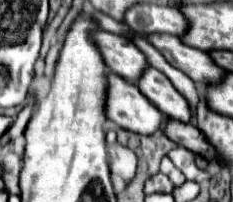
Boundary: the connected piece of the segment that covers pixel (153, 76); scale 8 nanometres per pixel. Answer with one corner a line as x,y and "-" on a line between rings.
148,67
142,77
138,79
138,89
142,95
148,97
148,101
162,111
164,115
190,123
190,107
186,103
186,99
174,89
174,85
170,83
170,79
160,73
154,67

